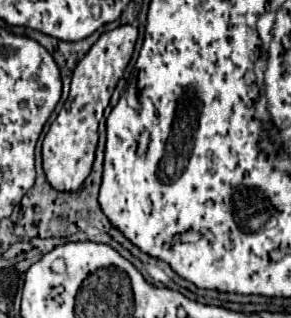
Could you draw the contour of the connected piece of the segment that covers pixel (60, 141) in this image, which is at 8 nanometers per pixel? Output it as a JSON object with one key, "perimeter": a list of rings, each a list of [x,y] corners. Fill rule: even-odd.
{"perimeter":[[[121,25],[113,31],[103,33],[99,41],[91,47],[91,51],[77,63],[73,71],[69,99],[65,103],[67,113],[57,115],[55,123],[51,123],[43,139],[43,170],[49,185],[55,191],[77,191],[91,173],[95,147],[99,139],[97,125],[103,117],[105,107],[109,105],[117,81],[121,79],[133,55],[135,39],[137,39],[137,29],[133,25]]]}

